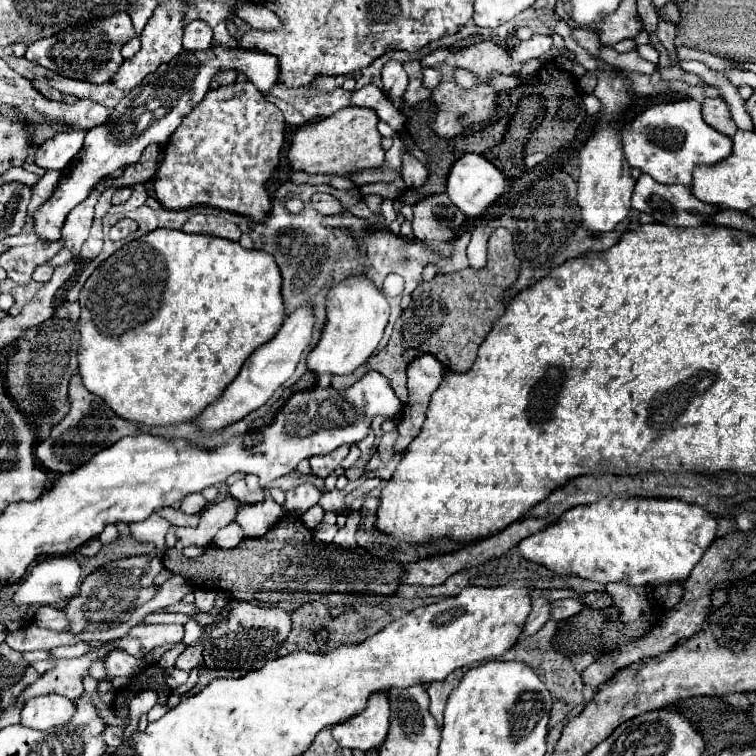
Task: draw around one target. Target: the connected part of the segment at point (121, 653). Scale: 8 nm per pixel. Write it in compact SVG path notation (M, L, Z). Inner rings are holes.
M112 649L106 655L106 669L112 677L130 677L130 675L140 673L142 667L144 663L132 657L130 653L126 653L124 649Z

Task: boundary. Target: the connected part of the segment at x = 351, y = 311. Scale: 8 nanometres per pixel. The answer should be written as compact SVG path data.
M352 277L330 289L326 297L326 311L328 319L322 331L318 345L312 349L306 361L306 369L322 375L350 375L354 373L378 347L384 327L388 323L390 307L386 297L374 287L366 277Z

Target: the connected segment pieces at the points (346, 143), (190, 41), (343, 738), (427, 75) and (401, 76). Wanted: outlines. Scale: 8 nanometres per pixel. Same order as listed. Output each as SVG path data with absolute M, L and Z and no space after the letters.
M344 107L334 115L302 125L288 151L288 161L292 169L302 169L306 173L328 173L328 175L350 175L362 169L380 167L384 161L382 135L378 133L378 113L370 107Z
M194 19L184 29L184 49L208 49L212 45L212 27L202 19Z
M372 693L364 711L332 727L332 737L340 747L368 751L384 741L388 731L388 717L390 705L386 695Z
M426 67L424 69L424 87L428 87L428 89L434 89L438 83L440 83L440 79L442 79L442 73L436 69L432 69L432 67Z
M392 59L382 67L382 83L384 83L384 89L388 91L390 97L400 97L406 91L408 75L406 75L400 61Z

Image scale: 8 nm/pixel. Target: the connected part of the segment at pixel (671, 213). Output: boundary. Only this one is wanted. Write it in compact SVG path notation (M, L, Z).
M642 175L636 181L632 207L650 213L658 223L676 227L694 227L702 223L698 213L704 217L718 213L716 207L698 201L684 185L664 185L650 175Z

